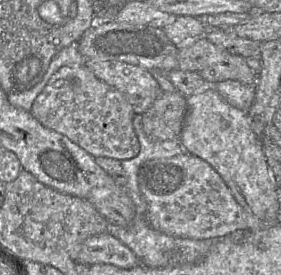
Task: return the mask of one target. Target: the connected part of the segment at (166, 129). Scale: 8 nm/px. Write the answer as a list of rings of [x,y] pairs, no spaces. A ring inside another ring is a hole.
[[[162,91],[152,106],[141,114],[142,129],[155,142],[180,140],[187,111],[187,97],[177,92]]]

